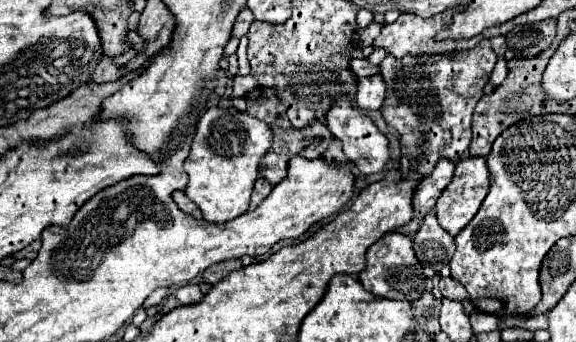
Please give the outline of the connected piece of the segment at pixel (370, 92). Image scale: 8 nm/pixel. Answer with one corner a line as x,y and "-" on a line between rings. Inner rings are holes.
381,75
363,77
357,81
357,107
359,109
381,109
385,99
385,81

